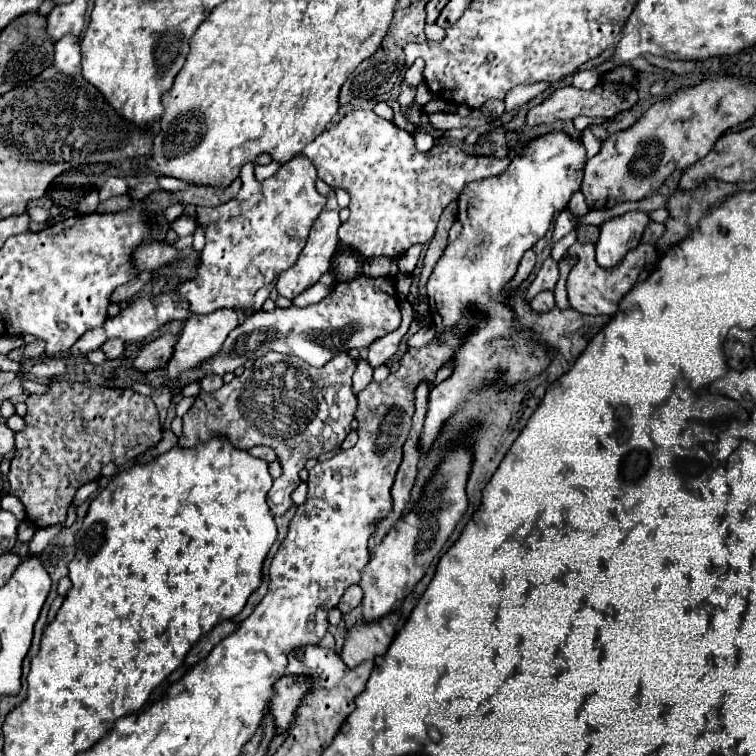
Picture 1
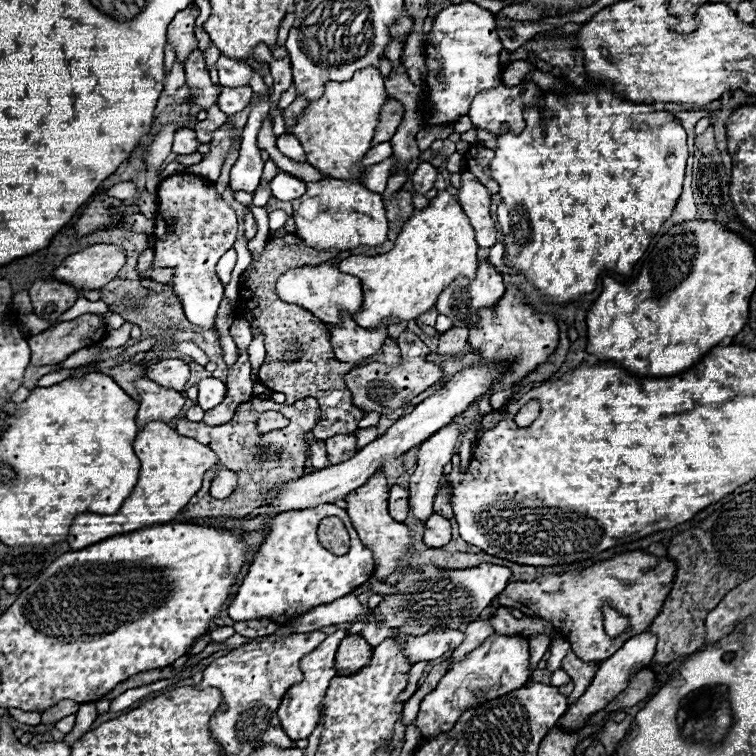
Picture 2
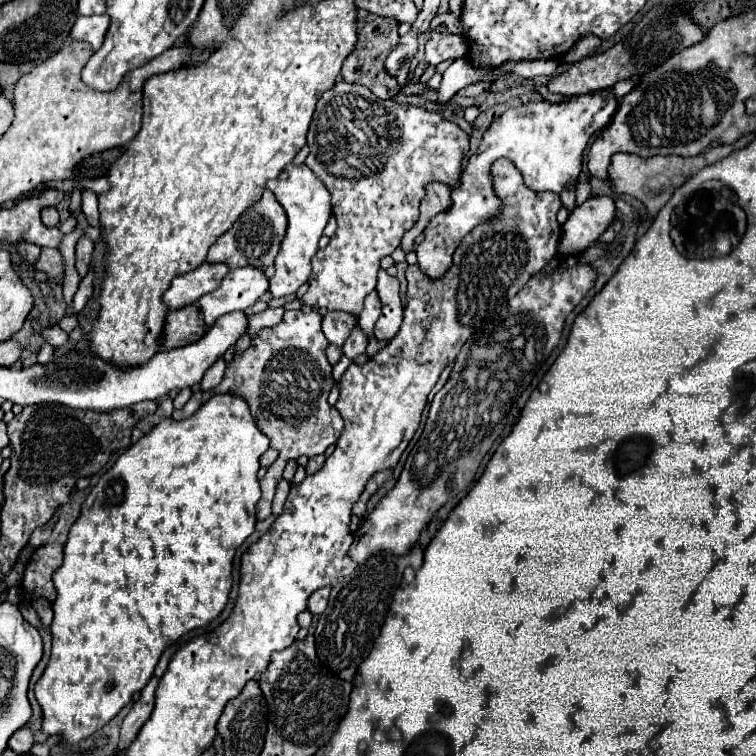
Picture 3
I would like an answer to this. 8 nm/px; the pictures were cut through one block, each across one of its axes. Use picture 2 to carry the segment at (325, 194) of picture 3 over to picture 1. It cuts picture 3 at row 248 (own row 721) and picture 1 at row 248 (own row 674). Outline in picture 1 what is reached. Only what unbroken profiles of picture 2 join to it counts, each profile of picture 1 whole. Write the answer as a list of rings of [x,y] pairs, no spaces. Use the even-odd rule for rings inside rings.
[[[324,210],[324,212],[320,212],[320,216],[314,220],[314,224],[310,228],[308,242],[306,242],[302,254],[298,256],[296,264],[278,276],[276,290],[278,290],[280,296],[292,300],[300,292],[304,292],[306,288],[310,288],[312,284],[316,284],[324,272],[328,272],[332,256],[336,254],[336,248],[338,248],[338,226],[340,226],[338,210]]]

